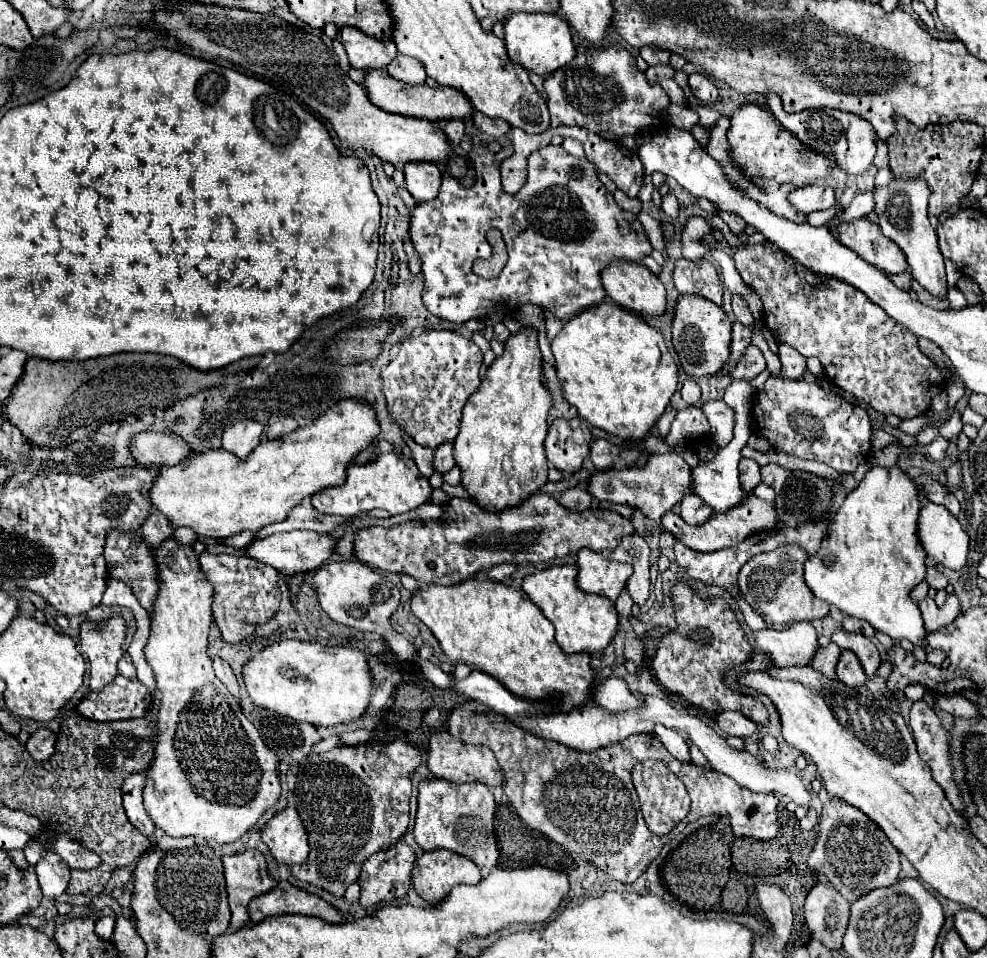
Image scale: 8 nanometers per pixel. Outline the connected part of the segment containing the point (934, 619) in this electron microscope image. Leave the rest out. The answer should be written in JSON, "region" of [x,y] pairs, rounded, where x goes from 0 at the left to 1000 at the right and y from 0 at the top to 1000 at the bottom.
{"region":[[[967,619],[960,621],[958,629],[954,634],[950,634],[946,629],[944,623],[938,623],[930,629],[932,638],[934,638],[934,646],[936,646],[936,654],[938,659],[950,659],[954,654],[958,654],[960,650],[965,650],[971,640],[973,640],[973,629],[971,629],[971,623]]]}

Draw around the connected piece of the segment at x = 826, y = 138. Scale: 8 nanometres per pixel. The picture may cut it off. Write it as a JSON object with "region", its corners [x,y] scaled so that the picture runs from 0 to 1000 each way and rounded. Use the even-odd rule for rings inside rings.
{"region":[[[784,114],[784,122],[819,153],[845,164],[847,172],[857,181],[875,181],[883,172],[890,143],[883,130],[879,130],[873,122],[849,114],[817,114],[811,118],[794,118],[794,114]]]}

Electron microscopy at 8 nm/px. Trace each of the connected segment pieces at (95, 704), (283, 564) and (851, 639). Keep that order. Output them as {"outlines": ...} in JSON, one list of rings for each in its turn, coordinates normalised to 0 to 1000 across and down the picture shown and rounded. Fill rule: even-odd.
{"outlines":[[[[120,705],[107,719],[83,730],[77,742],[93,753],[122,753],[146,748],[152,732],[154,728],[144,713]]],[[[296,554],[296,556],[278,556],[270,563],[263,565],[255,565],[249,571],[249,579],[276,590],[278,594],[282,594],[288,600],[298,600],[304,596],[316,596],[322,594],[326,588],[330,588],[332,584],[338,581],[338,571],[340,571],[340,563],[332,556],[320,556],[320,554]]],[[[847,657],[843,661],[843,669],[851,675],[851,677],[861,677],[867,682],[867,686],[871,688],[877,705],[883,709],[888,705],[888,698],[892,694],[892,682],[886,675],[886,671],[875,665],[875,663],[867,663],[867,661],[859,661],[857,657]]]]}

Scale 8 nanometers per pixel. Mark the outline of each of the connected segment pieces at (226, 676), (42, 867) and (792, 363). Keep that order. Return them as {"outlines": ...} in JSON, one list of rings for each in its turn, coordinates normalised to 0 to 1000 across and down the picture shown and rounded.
{"outlines":[[[[217,686],[215,690],[217,690],[219,707],[231,717],[231,721],[233,721],[237,728],[243,728],[243,723],[241,723],[241,711],[239,711],[239,707],[237,707],[233,694],[231,694],[227,688],[223,688],[223,686]]],[[[49,888],[36,903],[35,910],[45,936],[57,938],[67,930],[71,918],[71,905],[57,890]]],[[[790,360],[788,371],[790,371],[790,377],[792,377],[790,394],[811,396],[815,385],[817,385],[817,373],[811,373],[811,368],[806,368],[806,364],[802,364],[800,360]]]]}

